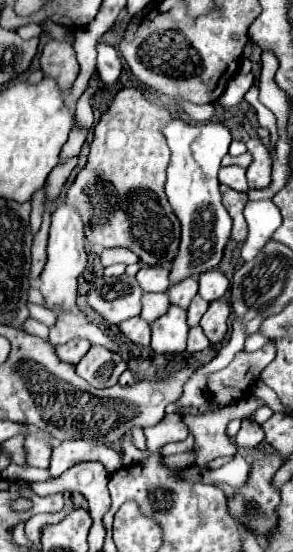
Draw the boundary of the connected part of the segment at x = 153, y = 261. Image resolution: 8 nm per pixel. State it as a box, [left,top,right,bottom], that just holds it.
[67,88,181,266]

